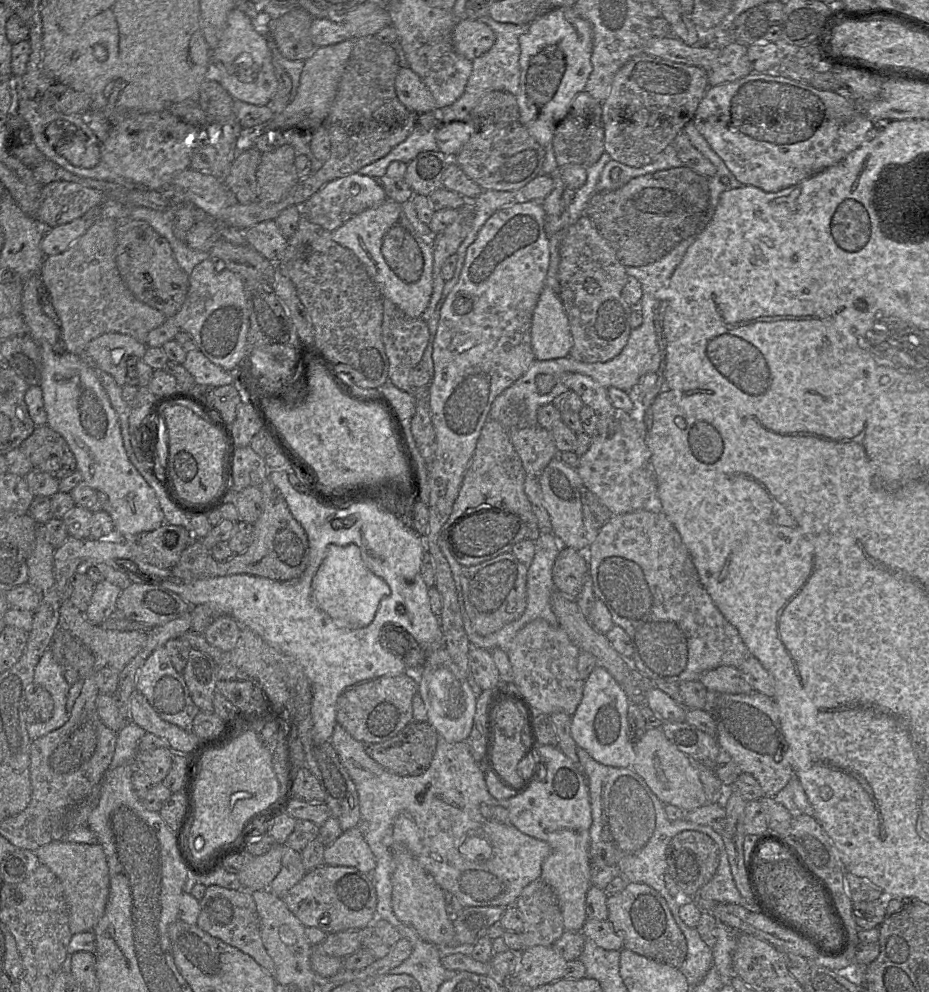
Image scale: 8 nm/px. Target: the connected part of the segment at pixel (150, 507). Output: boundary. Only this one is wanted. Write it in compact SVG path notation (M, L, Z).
M40 346L43 362L41 389L47 413L47 425L59 433L75 456L83 481L100 495L101 509L112 518L117 536L155 530L165 523L164 513L154 489L130 462L121 435L118 416L94 370L72 353L57 354L52 347Z

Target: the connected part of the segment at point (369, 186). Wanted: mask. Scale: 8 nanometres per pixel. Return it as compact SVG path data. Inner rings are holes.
M359 173L330 181L301 206L301 216L305 215L310 222L332 232L352 217L367 209L376 208L386 200L385 192L380 183L381 180L375 180Z

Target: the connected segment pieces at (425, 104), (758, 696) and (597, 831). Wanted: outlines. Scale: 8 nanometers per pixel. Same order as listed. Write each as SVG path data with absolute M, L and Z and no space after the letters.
M409 67L400 68L395 78L395 92L399 101L416 114L435 111L435 101L420 77Z
M708 691L704 710L715 721L715 737L720 749L731 756L742 773L749 773L758 781L765 796L773 797L787 785L793 777L793 769L788 761L787 743L781 730L778 707L773 698L757 691L748 694Z
M577 747L579 763L588 786L592 823L590 860L603 857L609 865L617 865L621 877L628 882L644 883L656 890L667 902L675 921L679 919L679 903L665 886L666 849L671 839L685 830L707 834L707 825L688 820L669 820L664 805L632 768L601 764L587 751Z

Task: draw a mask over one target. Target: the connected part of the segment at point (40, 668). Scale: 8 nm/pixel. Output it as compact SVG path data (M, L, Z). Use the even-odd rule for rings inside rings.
M50 649L43 654L35 668L34 683L51 694L54 711L46 722L27 724L27 731L32 741L59 729L69 719L66 703L71 685L65 680L64 667L56 660Z

